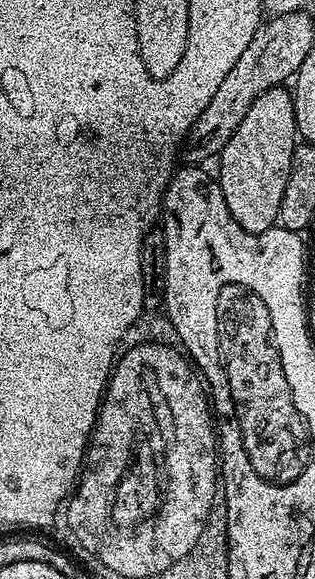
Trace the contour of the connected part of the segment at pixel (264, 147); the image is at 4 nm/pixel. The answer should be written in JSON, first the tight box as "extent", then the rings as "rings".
{"extent":[216,86,299,233],"rings":[[[285,86],[268,89],[252,101],[252,109],[244,113],[244,121],[236,125],[236,133],[232,133],[228,145],[224,145],[216,159],[216,181],[224,193],[224,201],[228,201],[228,213],[236,217],[240,229],[264,233],[277,224],[284,185],[288,185],[288,173],[292,169],[292,153],[299,139],[294,96]]]}

